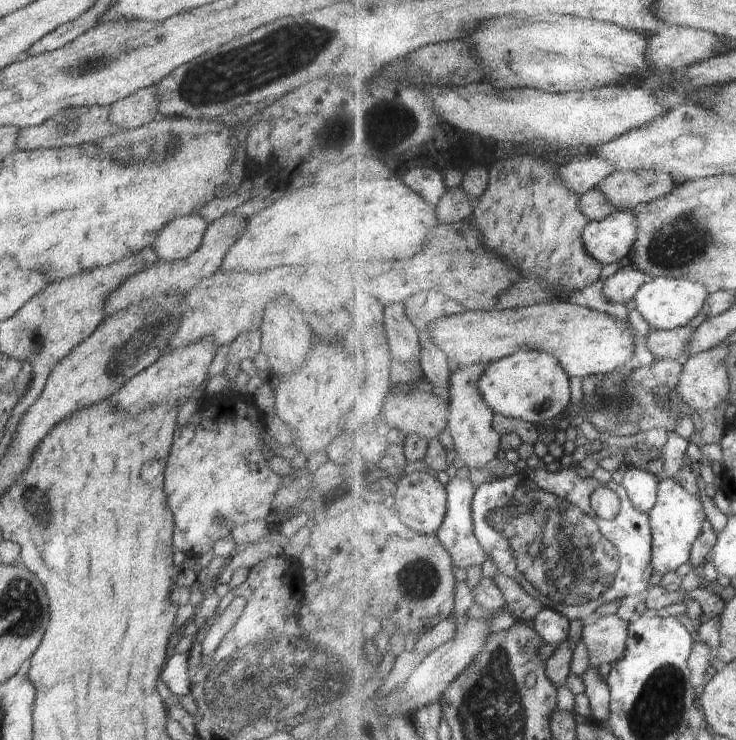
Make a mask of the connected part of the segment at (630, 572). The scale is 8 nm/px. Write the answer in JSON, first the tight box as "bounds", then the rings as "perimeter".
{"bounds":[473,466,653,621],"perimeter":[[[578,466],[564,468],[560,472],[550,472],[544,468],[543,470],[526,468],[524,471],[519,472],[515,476],[509,478],[495,478],[493,477],[490,482],[485,483],[482,487],[478,488],[473,505],[475,532],[478,536],[481,546],[485,552],[497,563],[499,571],[513,577],[517,582],[522,584],[522,587],[532,596],[537,597],[543,603],[543,609],[555,609],[560,612],[566,619],[569,620],[582,620],[587,621],[596,610],[600,610],[606,604],[624,600],[628,596],[634,596],[648,592],[648,586],[652,584],[653,568],[653,531],[651,530],[650,516],[637,510],[634,504],[630,501],[627,491],[622,488],[622,501],[621,510],[614,520],[602,519],[597,516],[593,508],[593,497],[599,489],[602,489],[602,483],[582,472]]]}

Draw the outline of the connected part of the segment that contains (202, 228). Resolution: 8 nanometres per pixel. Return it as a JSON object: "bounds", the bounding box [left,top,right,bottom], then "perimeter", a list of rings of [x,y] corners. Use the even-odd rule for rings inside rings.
{"bounds":[153,214,209,262],"perimeter":[[[198,214],[174,218],[153,243],[154,253],[163,262],[186,259],[201,246],[209,224]]]}

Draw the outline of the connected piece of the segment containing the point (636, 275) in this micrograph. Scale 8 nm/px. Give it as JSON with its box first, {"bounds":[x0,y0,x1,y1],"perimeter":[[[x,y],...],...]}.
{"bounds":[603,263,653,305],"perimeter":[[[625,263],[616,274],[605,281],[603,294],[612,303],[626,305],[635,300],[636,294],[653,280],[652,276],[640,271],[634,264]]]}

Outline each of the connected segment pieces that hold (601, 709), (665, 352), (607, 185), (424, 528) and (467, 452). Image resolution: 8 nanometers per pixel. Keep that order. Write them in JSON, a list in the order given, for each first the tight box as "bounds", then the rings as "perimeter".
[{"bounds":[583,668,611,724],"perimeter":[[[590,668],[583,677],[586,686],[586,694],[590,699],[593,708],[592,718],[604,724],[608,720],[611,710],[611,689],[608,681],[600,678],[598,669]]]},{"bounds":[647,327,696,359],"perimeter":[[[681,327],[670,331],[651,329],[647,335],[647,348],[658,359],[690,359],[689,344],[696,329]]]},{"bounds":[598,170,676,211],"perimeter":[[[642,170],[634,173],[616,172],[598,188],[617,211],[634,211],[640,204],[668,196],[676,184],[672,176],[661,171]]]},{"bounds":[389,470,449,535],"perimeter":[[[422,470],[406,475],[389,491],[396,501],[394,504],[397,514],[401,516],[402,523],[406,527],[422,535],[434,535],[440,531],[449,512],[449,491],[434,472]]]},{"bounds":[448,363,503,469],"perimeter":[[[479,363],[460,367],[451,378],[451,407],[448,430],[454,438],[457,455],[472,469],[485,468],[500,454],[503,437],[494,429],[495,412],[481,394],[481,379],[489,365]]]}]

